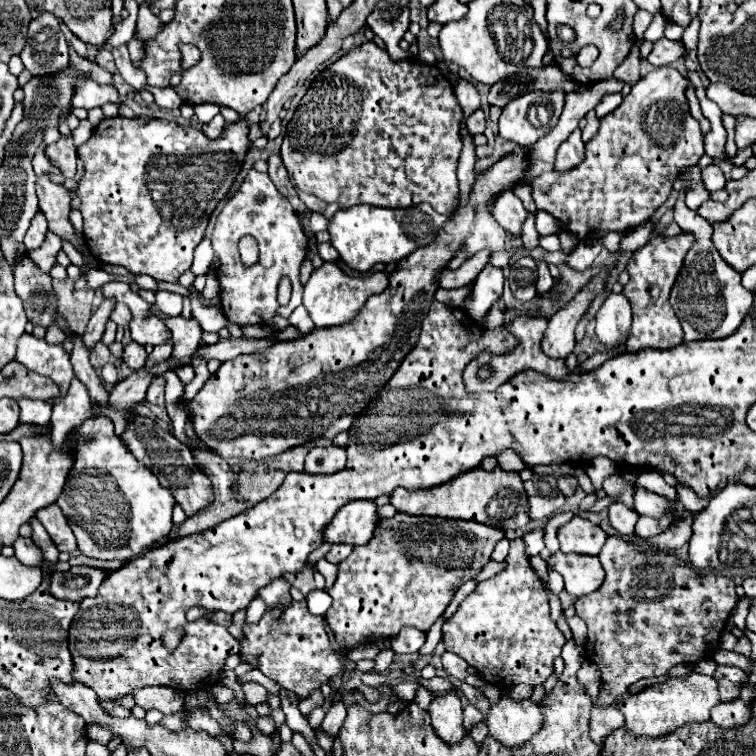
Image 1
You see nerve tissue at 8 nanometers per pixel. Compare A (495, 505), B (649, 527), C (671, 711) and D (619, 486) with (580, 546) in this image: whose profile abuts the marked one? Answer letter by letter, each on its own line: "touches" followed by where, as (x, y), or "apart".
A: apart
B: apart
C: apart
D: apart

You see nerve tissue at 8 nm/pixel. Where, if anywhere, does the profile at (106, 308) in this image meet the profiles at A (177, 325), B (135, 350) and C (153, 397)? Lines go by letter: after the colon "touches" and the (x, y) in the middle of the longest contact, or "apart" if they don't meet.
A: apart
B: apart
C: apart

